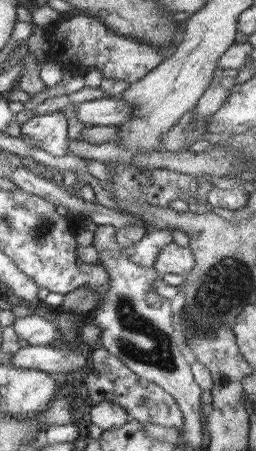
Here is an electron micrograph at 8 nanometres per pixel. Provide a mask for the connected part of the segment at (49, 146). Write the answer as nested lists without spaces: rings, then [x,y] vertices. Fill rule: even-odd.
[[[61,110],[30,118],[20,125],[20,132],[36,140],[34,147],[54,157],[71,154],[67,138],[67,117]]]

